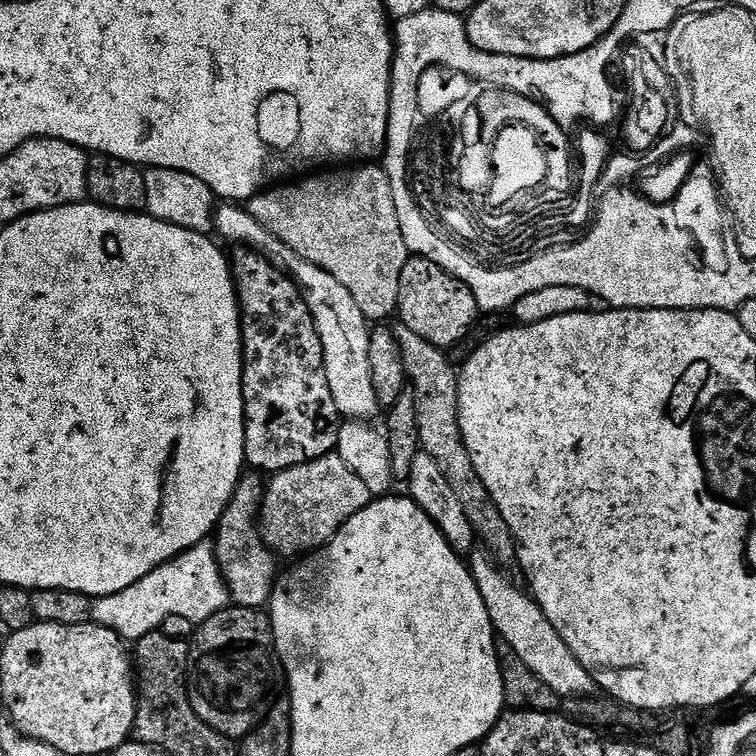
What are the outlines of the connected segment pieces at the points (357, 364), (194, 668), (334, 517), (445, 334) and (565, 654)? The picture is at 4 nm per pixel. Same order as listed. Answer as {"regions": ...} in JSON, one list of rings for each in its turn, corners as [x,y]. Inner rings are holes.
{"regions":[[[[224,202],[217,207],[214,213],[214,232],[217,232],[215,235],[221,241],[229,240],[230,243],[236,244],[232,246],[247,246],[267,256],[292,277],[308,303],[308,313],[316,324],[318,338],[324,351],[326,382],[330,382],[330,394],[334,394],[336,409],[340,411],[341,417],[349,420],[371,421],[371,416],[378,412],[378,405],[374,382],[370,378],[370,324],[365,320],[362,310],[358,310],[358,302],[350,298],[350,290],[346,290],[346,286],[342,286],[338,278],[326,274],[326,270],[295,256],[285,244],[275,240],[247,210],[235,203]]],[[[229,606],[218,614],[211,616],[209,620],[205,620],[203,624],[195,629],[195,635],[190,640],[190,651],[188,653],[188,697],[194,706],[194,714],[198,714],[198,718],[202,718],[202,722],[206,722],[206,726],[210,726],[218,734],[228,737],[233,742],[243,740],[245,736],[249,736],[264,721],[266,714],[272,709],[273,704],[278,699],[278,693],[276,691],[279,688],[282,688],[282,680],[278,675],[276,640],[272,636],[272,617],[267,611],[258,608],[237,608],[235,606]]],[[[329,454],[275,473],[267,481],[264,501],[260,503],[258,521],[260,534],[264,538],[264,543],[277,557],[303,558],[315,552],[316,549],[324,547],[325,544],[329,544],[337,530],[350,518],[354,518],[354,514],[358,514],[358,510],[362,510],[372,503],[373,499],[370,490],[366,490],[366,485],[362,483],[362,478],[358,478],[358,474],[354,474],[354,470],[350,470],[350,466],[346,466],[346,462],[342,462],[340,456]]],[[[409,258],[406,266],[402,266],[396,312],[403,327],[441,350],[448,350],[451,344],[458,343],[478,317],[476,299],[467,283],[455,280],[434,262],[419,258]]],[[[473,555],[470,560],[472,577],[478,586],[478,594],[482,594],[482,602],[486,602],[486,614],[490,614],[490,622],[501,641],[511,648],[512,655],[520,660],[549,688],[563,698],[588,698],[597,691],[591,672],[587,672],[574,658],[570,646],[562,642],[558,630],[550,626],[546,614],[532,599],[523,587],[511,584],[502,573],[496,569],[493,557]]]]}

